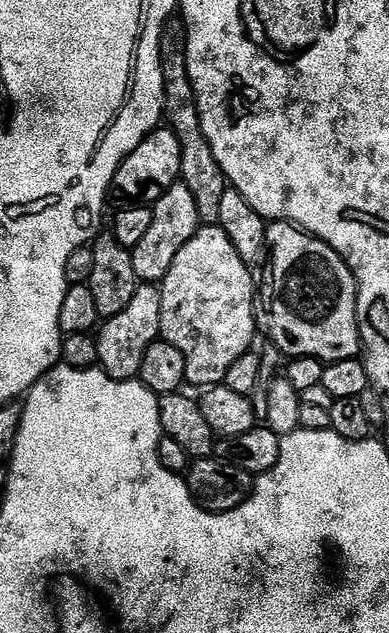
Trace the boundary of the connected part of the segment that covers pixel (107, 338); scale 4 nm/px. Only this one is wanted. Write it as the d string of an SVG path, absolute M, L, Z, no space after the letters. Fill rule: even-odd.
M139 286L136 297L126 306L124 313L116 313L116 317L105 320L97 332L98 361L101 370L119 381L138 379L140 365L144 365L144 353L148 353L148 345L159 342L160 305L162 293L157 286ZM102 331L102 332L101 332Z

